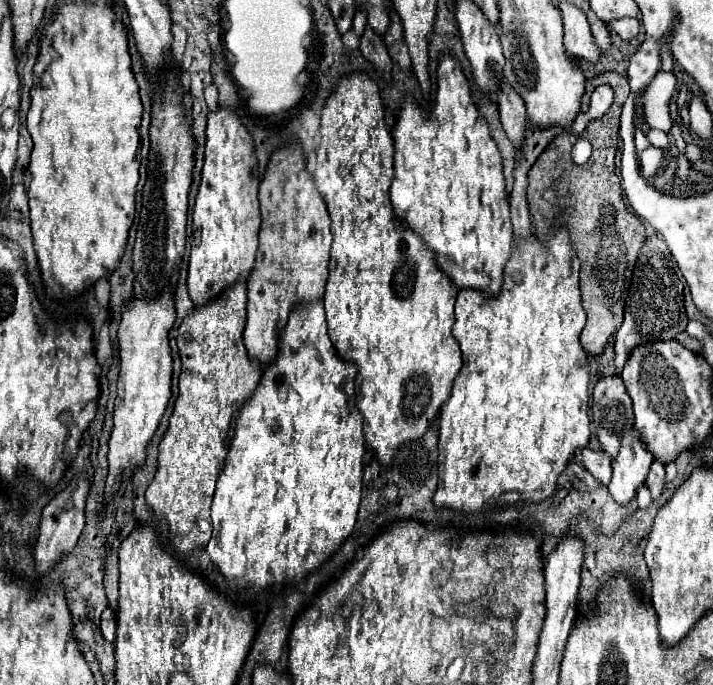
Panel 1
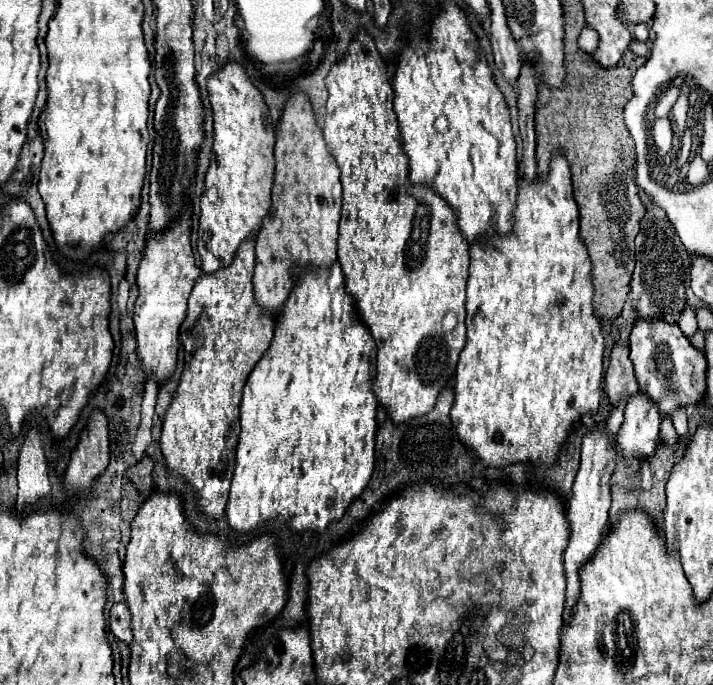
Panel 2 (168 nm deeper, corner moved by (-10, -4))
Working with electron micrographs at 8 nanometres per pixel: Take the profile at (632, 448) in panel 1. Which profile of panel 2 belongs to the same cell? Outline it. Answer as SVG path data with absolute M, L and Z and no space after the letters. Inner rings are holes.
M644 392L630 396L624 408L624 422L618 436L618 450L626 460L628 474L638 472L642 458L648 458L656 450L660 426L660 412L656 402L652 402Z

